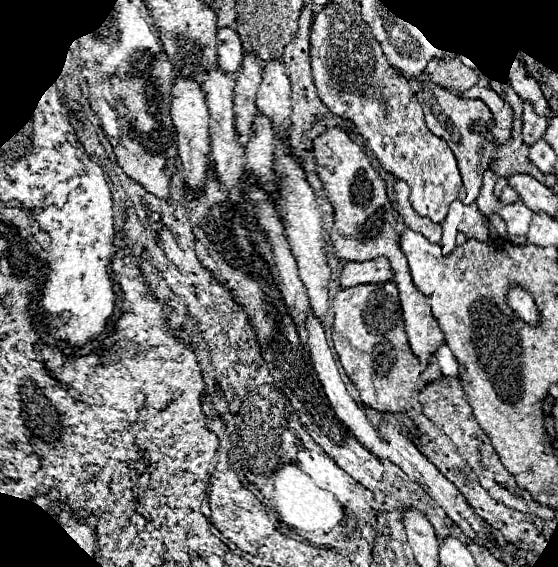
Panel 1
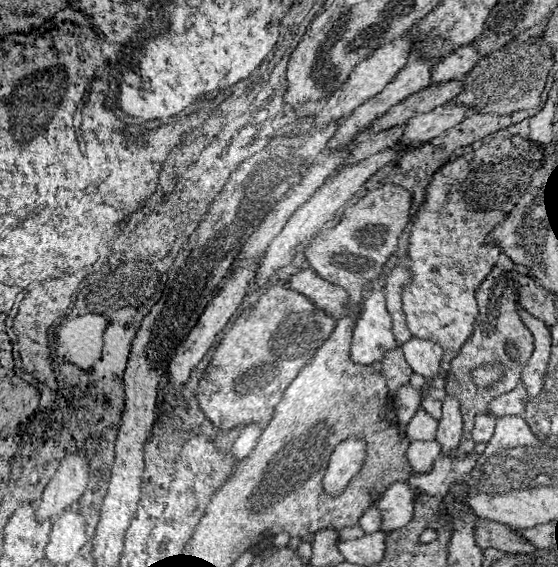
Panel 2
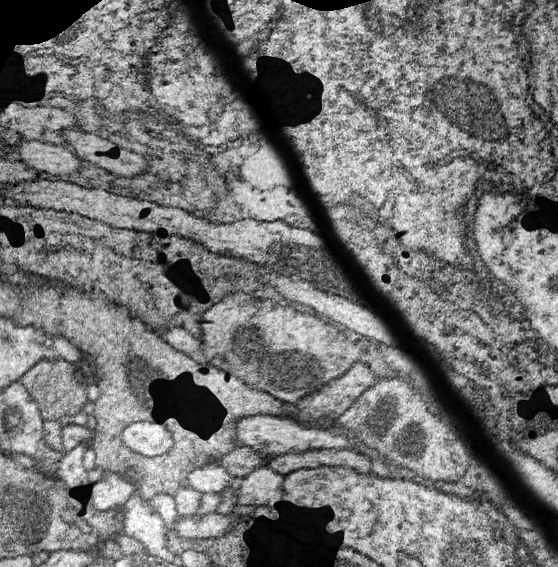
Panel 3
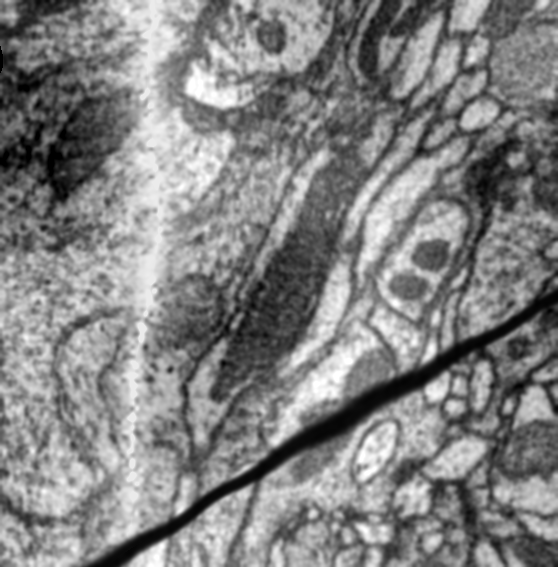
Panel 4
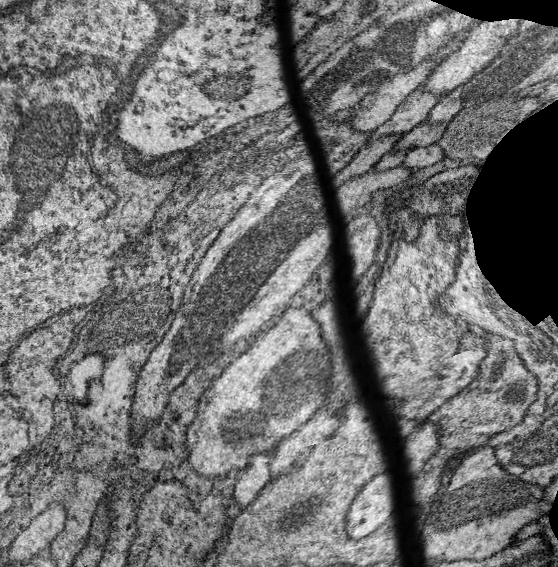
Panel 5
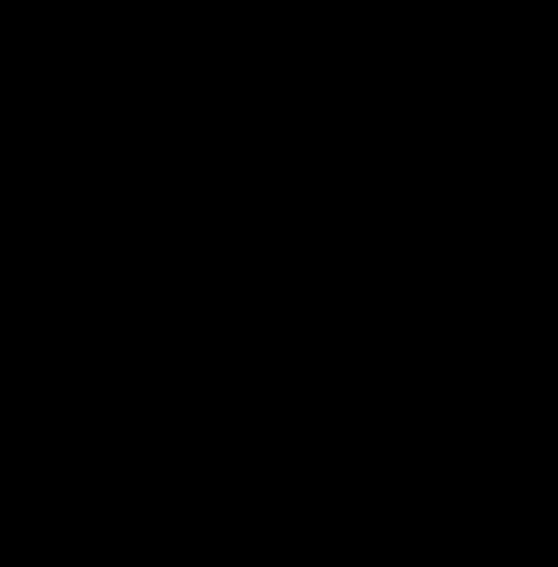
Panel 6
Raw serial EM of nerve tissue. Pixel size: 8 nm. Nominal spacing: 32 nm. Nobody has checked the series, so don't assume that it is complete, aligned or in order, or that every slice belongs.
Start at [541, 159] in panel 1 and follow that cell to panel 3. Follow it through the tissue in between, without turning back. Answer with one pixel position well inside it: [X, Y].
[199, 561]

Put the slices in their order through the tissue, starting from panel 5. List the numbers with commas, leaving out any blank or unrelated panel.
5, 4, 3, 2, 1

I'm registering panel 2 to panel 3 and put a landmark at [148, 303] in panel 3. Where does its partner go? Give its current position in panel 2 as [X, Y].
[206, 483]

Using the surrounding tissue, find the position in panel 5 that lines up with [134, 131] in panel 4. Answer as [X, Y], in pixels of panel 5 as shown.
[79, 145]

